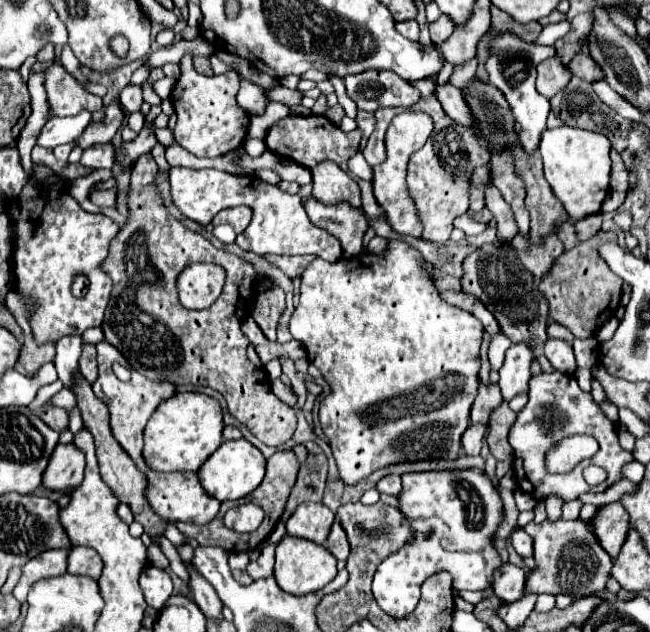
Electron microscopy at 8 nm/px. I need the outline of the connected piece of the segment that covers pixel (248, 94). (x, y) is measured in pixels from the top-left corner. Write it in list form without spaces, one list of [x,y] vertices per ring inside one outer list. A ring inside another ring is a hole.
[[[242,80],[242,84],[240,84],[236,100],[244,110],[248,110],[248,112],[252,112],[256,116],[260,116],[264,112],[264,106],[266,106],[264,90],[260,86],[252,84],[252,82],[246,82],[246,80]]]

